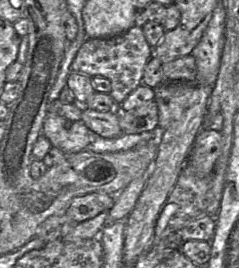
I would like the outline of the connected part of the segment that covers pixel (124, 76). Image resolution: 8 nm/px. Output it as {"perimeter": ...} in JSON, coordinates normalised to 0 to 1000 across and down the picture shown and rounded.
{"perimeter":[[[556,97],[515,127],[448,142],[368,142],[326,187],[297,265],[460,299],[460,354],[490,399],[594,310],[603,254],[636,213],[636,175],[619,164],[594,101]]]}

